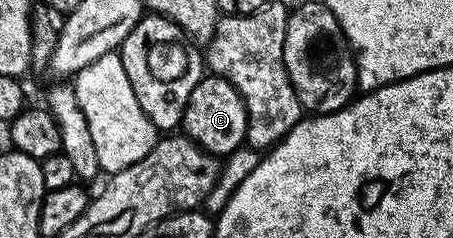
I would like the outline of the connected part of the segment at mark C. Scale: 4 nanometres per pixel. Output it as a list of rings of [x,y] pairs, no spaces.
[[[206,74],[194,86],[194,94],[190,94],[190,102],[184,111],[184,122],[182,125],[183,135],[188,136],[199,148],[204,148],[211,156],[225,158],[231,152],[236,152],[248,139],[248,115],[246,106],[226,82],[226,78]]]

